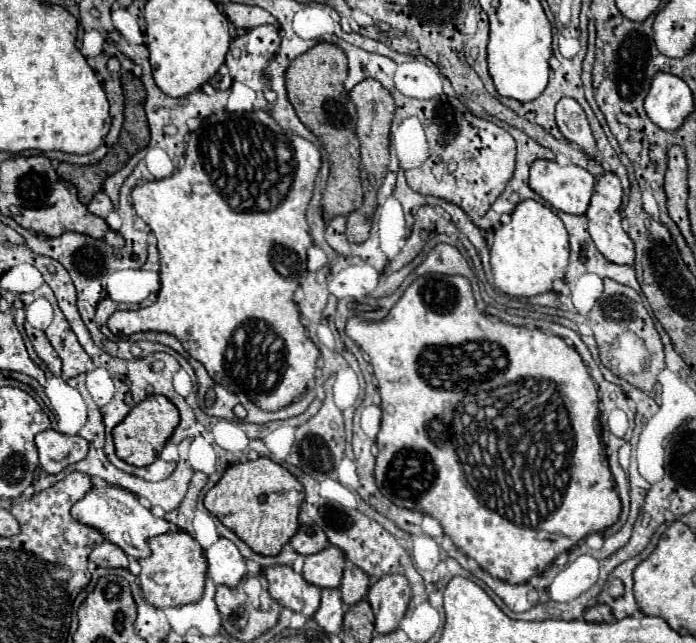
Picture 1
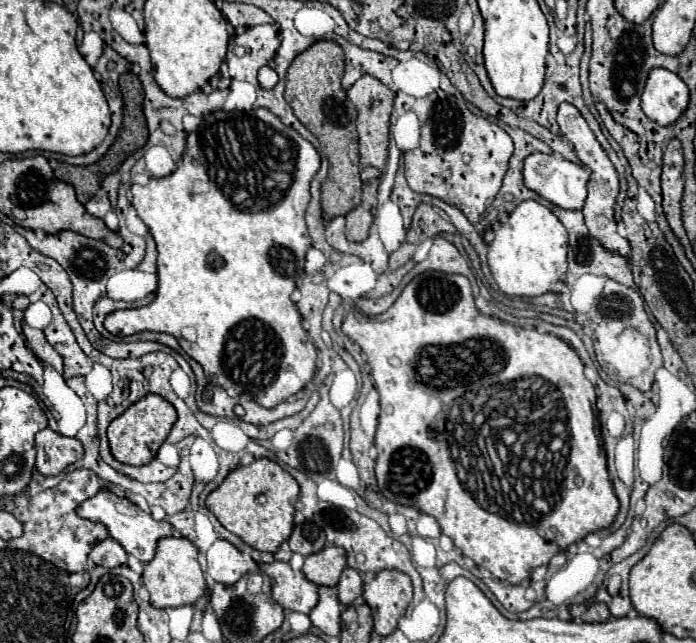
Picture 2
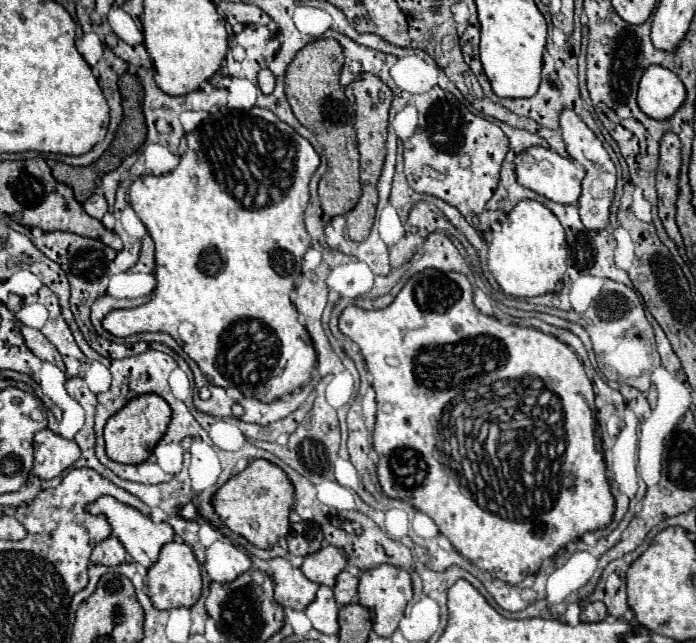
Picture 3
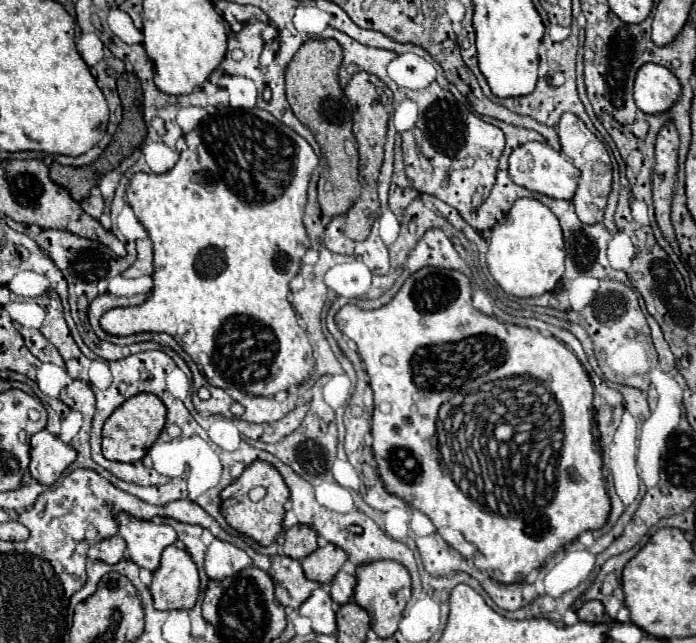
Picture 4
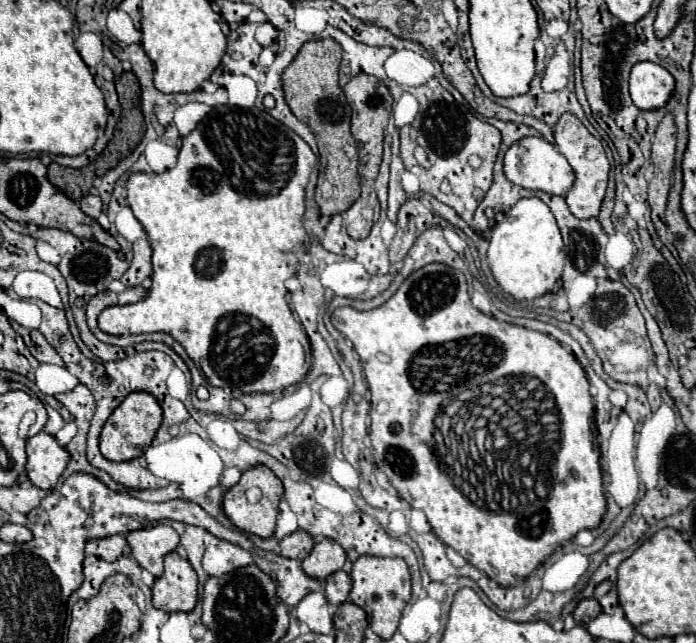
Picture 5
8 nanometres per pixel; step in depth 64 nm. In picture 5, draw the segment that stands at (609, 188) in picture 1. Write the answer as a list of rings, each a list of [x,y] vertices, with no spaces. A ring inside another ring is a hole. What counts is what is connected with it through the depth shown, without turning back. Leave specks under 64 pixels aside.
[[[568,112],[562,114],[558,124],[554,126],[554,140],[556,140],[558,152],[570,162],[570,166],[576,174],[576,180],[566,194],[566,204],[568,204],[570,212],[580,220],[582,218],[596,218],[598,210],[600,210],[600,202],[606,192],[608,170],[610,170],[610,164],[606,160],[606,152],[604,152],[600,140],[594,138],[574,114],[568,114]]]

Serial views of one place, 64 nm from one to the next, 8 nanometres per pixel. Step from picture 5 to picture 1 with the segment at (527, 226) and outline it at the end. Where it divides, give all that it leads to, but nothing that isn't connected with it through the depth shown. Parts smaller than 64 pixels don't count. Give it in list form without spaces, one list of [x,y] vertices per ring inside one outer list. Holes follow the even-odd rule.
[[[534,200],[520,202],[510,214],[510,222],[494,232],[494,244],[490,246],[490,264],[496,288],[516,298],[550,292],[552,282],[566,274],[568,248],[568,232],[548,206]]]

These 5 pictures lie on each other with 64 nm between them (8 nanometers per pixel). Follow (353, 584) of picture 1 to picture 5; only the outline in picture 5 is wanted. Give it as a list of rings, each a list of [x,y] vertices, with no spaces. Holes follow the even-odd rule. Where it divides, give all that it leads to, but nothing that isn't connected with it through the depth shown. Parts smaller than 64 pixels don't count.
[[[338,570],[334,574],[330,574],[326,580],[324,580],[324,596],[330,604],[344,604],[348,600],[348,594],[350,594],[350,588],[352,588],[352,580],[346,572]]]

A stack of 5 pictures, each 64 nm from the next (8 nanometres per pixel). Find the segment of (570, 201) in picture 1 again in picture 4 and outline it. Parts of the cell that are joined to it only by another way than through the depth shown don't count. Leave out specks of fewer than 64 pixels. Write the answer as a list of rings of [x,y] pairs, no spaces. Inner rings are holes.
[[[526,142],[514,148],[508,158],[508,174],[522,188],[562,200],[572,200],[576,182],[580,178],[580,170],[576,170],[576,166],[572,166],[572,162],[564,154],[556,152],[548,142]]]

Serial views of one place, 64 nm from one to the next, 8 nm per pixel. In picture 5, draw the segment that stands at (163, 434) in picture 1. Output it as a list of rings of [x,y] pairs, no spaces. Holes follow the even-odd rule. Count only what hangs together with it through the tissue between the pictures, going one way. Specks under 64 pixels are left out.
[[[132,392],[128,394],[122,404],[112,412],[112,416],[106,420],[102,434],[100,434],[100,452],[108,460],[132,460],[146,452],[150,446],[158,426],[162,422],[162,408],[156,402],[156,398],[148,392]]]

